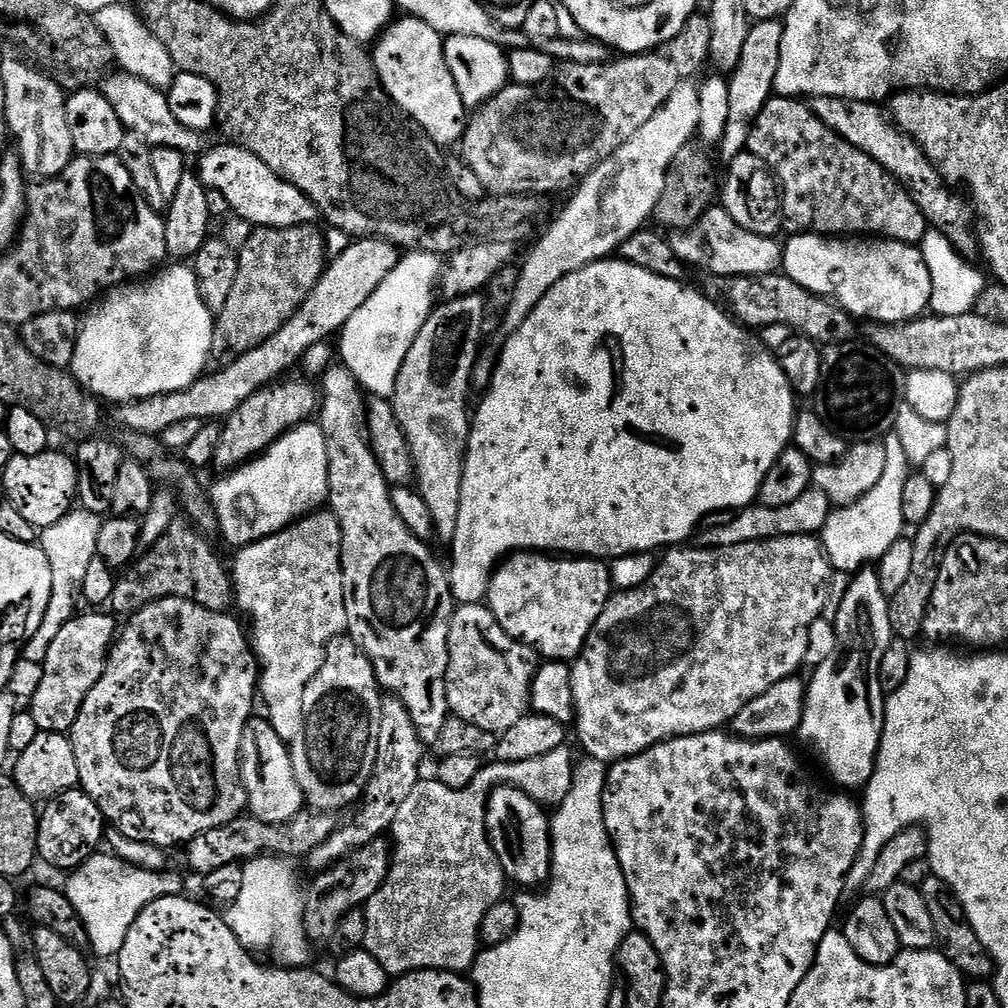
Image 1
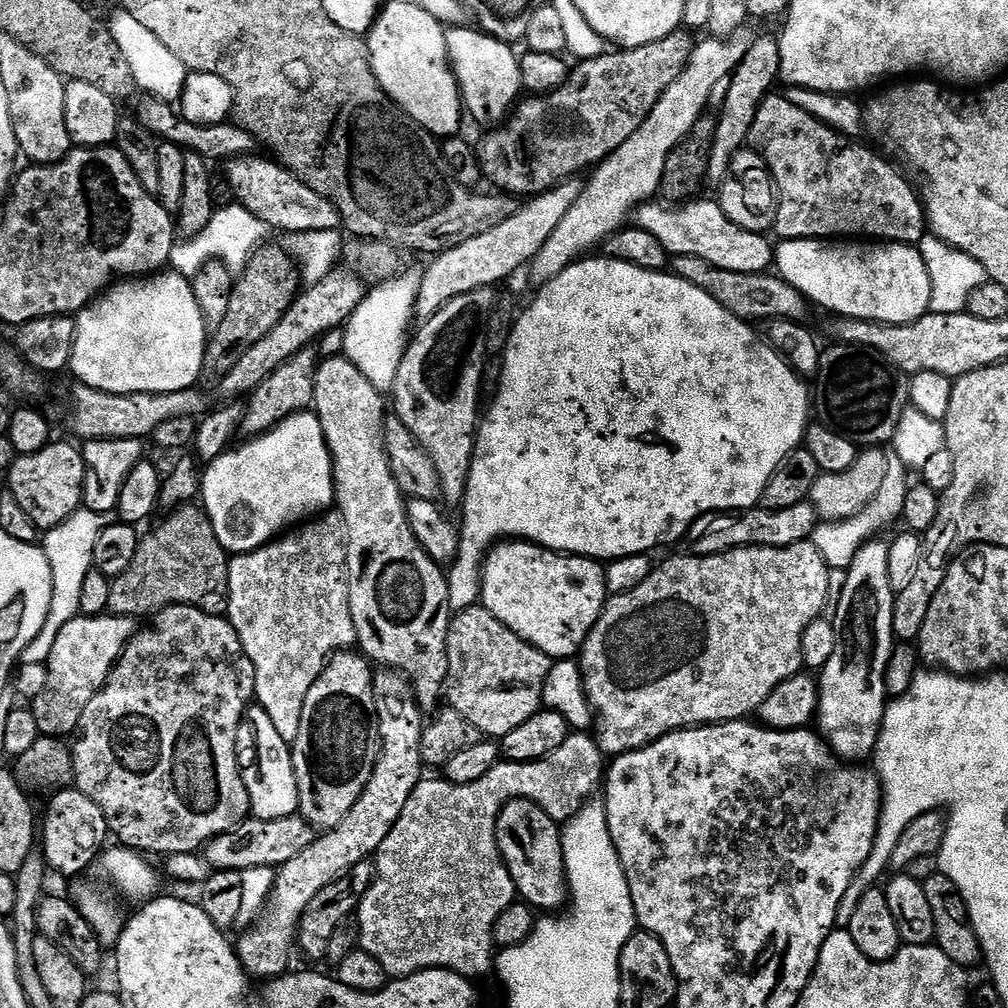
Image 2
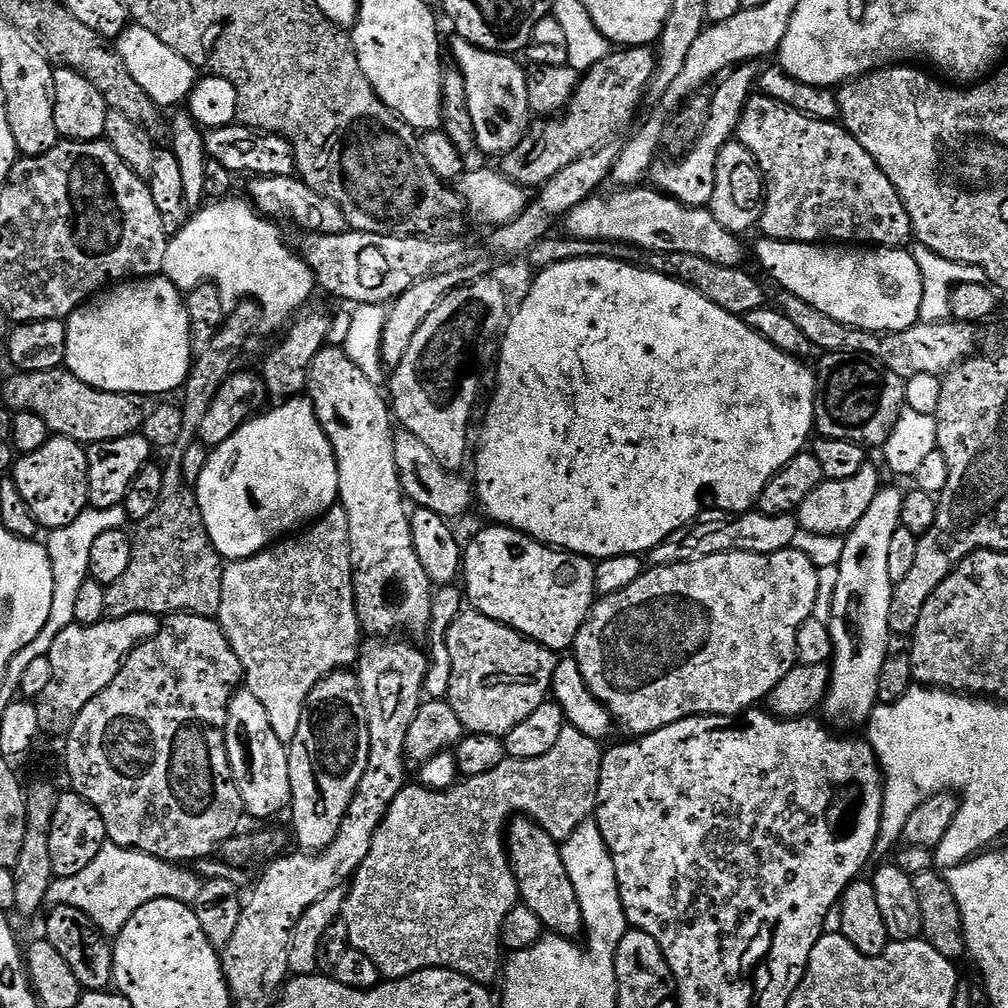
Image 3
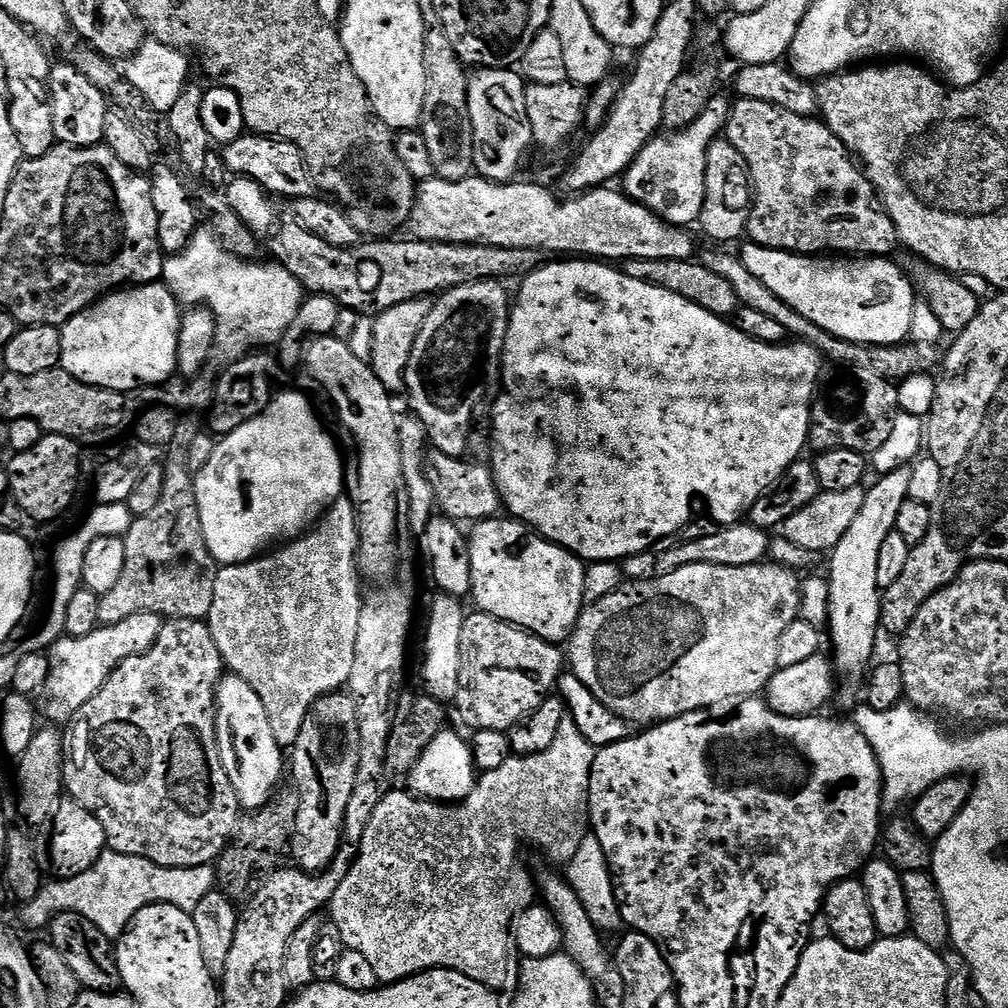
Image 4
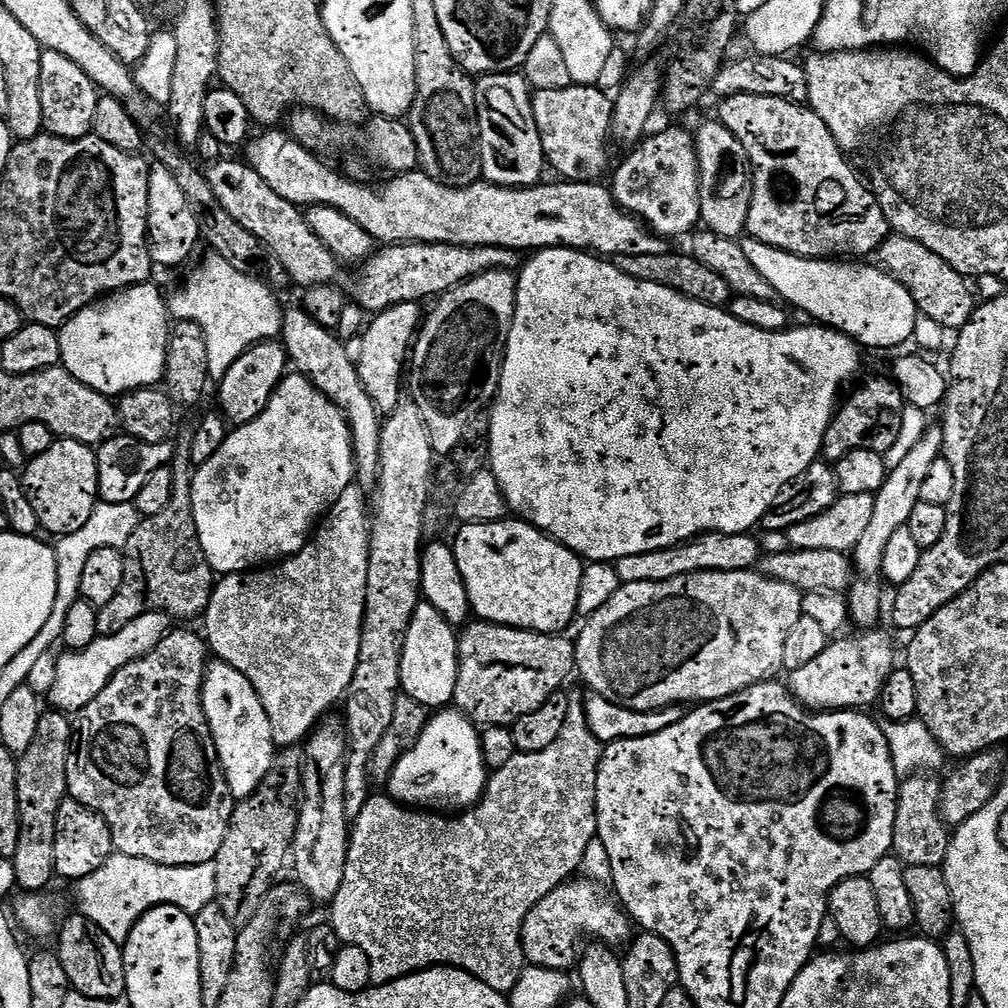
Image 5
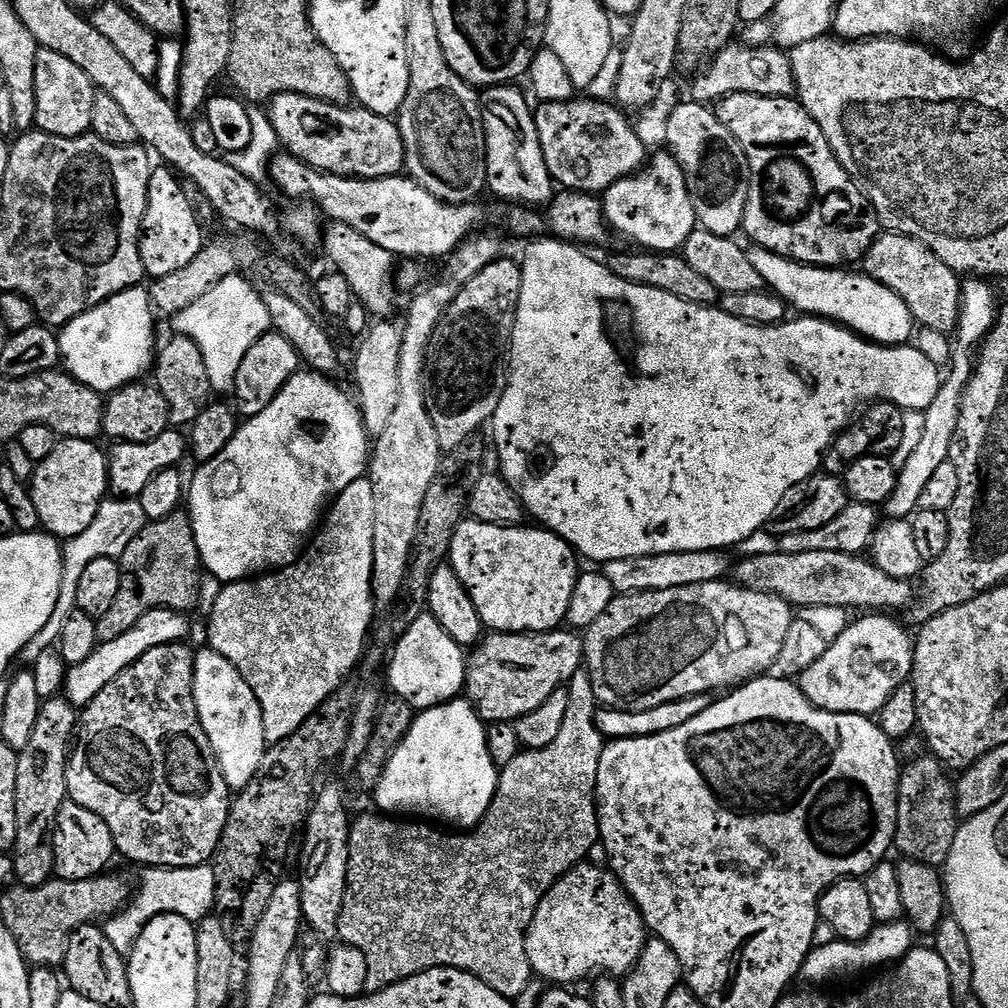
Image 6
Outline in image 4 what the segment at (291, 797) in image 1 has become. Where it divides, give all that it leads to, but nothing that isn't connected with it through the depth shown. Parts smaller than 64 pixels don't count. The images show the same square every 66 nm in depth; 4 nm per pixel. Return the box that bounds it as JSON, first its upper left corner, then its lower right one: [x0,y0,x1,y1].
[216,674,286,813]

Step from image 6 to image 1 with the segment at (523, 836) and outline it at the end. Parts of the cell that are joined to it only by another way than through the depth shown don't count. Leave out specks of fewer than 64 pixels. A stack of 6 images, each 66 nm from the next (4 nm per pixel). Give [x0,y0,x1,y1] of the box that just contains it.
[363,746,577,978]

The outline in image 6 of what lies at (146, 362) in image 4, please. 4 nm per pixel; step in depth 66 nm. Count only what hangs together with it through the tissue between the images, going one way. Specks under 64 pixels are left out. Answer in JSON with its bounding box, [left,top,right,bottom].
[59,287,158,394]

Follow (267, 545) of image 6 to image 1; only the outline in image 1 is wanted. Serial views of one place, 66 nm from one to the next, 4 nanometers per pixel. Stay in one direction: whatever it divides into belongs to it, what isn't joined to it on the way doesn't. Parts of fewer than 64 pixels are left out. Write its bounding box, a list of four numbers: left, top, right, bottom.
[210,423,328,550]

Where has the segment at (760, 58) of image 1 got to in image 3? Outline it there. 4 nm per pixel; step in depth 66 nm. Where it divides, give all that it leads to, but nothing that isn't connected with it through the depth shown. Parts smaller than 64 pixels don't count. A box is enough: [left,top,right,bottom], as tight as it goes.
[650,63,762,208]

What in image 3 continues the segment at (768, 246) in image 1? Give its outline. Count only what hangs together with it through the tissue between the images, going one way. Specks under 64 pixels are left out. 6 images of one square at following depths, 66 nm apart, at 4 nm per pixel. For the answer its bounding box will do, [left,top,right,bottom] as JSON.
[568,186,745,268]

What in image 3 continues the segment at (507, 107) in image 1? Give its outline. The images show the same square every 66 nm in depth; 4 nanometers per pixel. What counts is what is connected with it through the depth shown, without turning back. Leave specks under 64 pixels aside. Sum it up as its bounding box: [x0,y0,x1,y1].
[503,46,657,190]

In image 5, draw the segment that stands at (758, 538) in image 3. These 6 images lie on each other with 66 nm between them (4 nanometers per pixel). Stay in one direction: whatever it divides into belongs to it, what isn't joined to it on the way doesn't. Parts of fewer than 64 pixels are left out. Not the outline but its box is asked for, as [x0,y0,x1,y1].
[614,532,762,584]

